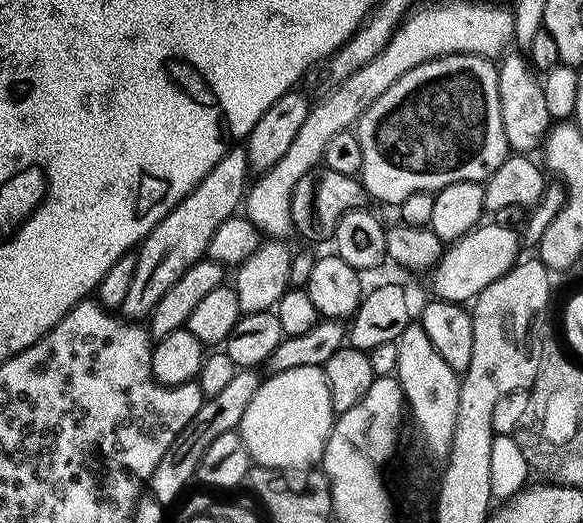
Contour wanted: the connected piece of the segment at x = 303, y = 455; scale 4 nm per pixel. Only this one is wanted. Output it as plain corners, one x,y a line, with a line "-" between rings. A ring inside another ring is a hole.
302,367
268,374
260,382
257,393
253,393
253,401
249,401
249,409
245,409
245,417
241,417
237,430
245,441
245,449
251,455
252,464
282,471
311,469
322,460
336,418
329,401
329,385
325,381
323,368

